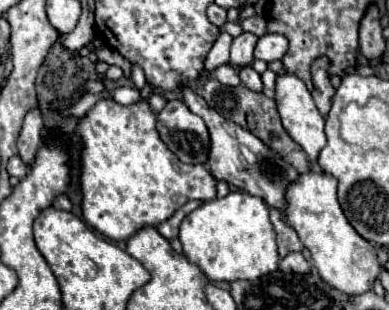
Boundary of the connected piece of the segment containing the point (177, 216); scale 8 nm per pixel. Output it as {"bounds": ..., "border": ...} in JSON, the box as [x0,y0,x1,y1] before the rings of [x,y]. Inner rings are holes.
{"bounds":[158,201,206,241],"border":[[[188,201],[188,203],[186,203],[184,207],[180,207],[168,221],[164,221],[164,223],[158,225],[158,233],[160,233],[164,239],[168,239],[168,241],[176,239],[182,219],[184,219],[190,211],[194,211],[196,207],[200,207],[200,205],[204,205],[204,203],[206,203],[206,201]]]}

